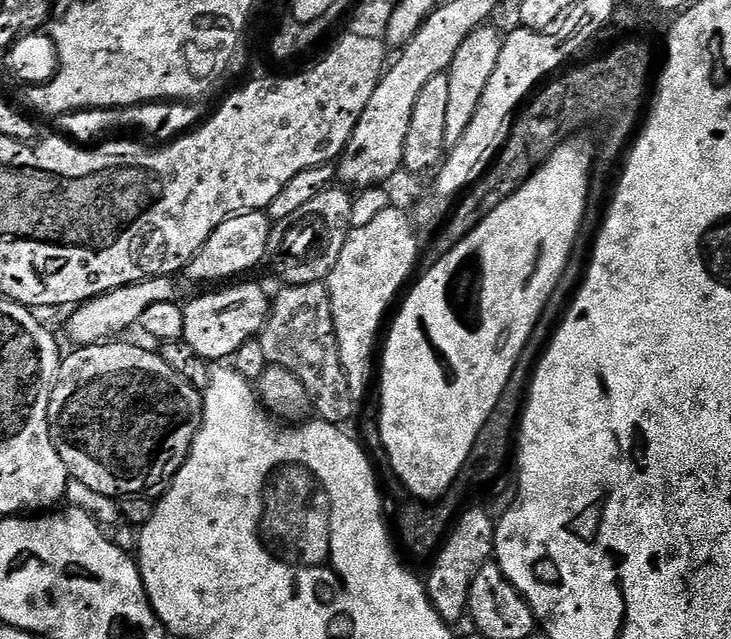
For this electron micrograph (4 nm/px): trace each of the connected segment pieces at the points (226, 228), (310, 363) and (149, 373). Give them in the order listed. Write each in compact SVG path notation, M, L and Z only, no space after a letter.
M243 212L240 216L228 217L226 222L222 222L222 226L218 226L218 230L214 230L214 234L210 234L202 250L194 254L192 263L186 269L186 276L196 284L205 280L208 286L232 282L243 277L240 276L243 272L258 267L262 262L265 263L272 226L273 221L269 220L264 212Z
M324 282L306 286L289 284L281 289L281 292L271 301L268 321L258 337L262 342L262 350L266 353L268 363L286 366L286 370L298 374L302 386L306 386L312 394L315 415L325 424L347 425L347 420L355 414L358 404L350 394L346 370L342 366L338 338L334 330L334 310L330 302L328 285Z
M101 342L98 344L86 344L77 347L76 352L72 352L63 357L60 361L58 378L54 386L54 394L50 402L50 414L48 421L52 427L52 444L58 450L62 462L66 466L69 477L82 486L90 486L90 490L98 490L98 494L106 494L113 498L123 498L125 496L143 496L149 490L147 488L160 488L172 483L172 479L182 470L188 455L192 452L192 444L196 441L202 422L204 421L204 398L201 392L191 384L182 374L170 370L166 362L160 357L159 351L148 348L139 348L136 344L116 344L117 342Z

